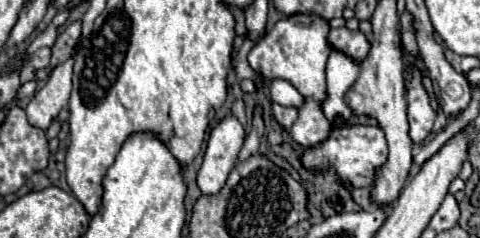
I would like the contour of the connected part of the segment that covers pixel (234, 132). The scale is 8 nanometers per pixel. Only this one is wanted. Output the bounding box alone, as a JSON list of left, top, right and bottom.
[197,116,243,194]

